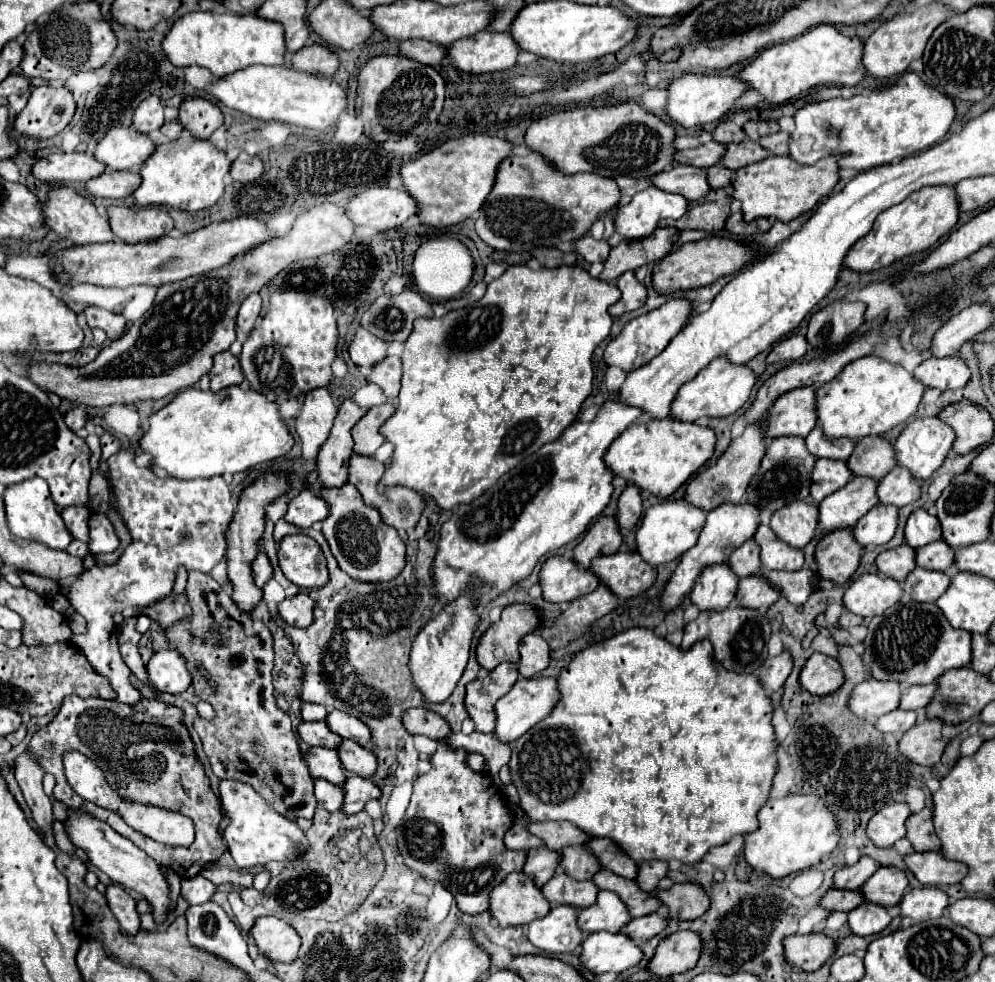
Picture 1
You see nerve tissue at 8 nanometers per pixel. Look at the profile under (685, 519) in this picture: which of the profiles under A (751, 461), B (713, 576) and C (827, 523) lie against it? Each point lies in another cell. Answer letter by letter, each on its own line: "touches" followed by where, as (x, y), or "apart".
A: touches (693, 505)
B: apart
C: apart

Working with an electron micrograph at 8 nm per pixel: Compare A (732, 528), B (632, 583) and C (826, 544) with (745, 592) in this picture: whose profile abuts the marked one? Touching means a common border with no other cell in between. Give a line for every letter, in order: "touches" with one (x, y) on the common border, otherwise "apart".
A: apart
B: apart
C: apart

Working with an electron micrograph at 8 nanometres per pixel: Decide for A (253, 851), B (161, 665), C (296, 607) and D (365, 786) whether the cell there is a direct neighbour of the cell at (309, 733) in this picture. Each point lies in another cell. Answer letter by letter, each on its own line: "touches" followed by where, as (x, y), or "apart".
A: apart
B: apart
C: apart
D: apart

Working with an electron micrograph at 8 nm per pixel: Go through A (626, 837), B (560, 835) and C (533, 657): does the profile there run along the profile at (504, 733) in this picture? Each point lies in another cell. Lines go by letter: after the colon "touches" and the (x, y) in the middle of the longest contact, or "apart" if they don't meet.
A: touches (543, 717)
B: apart
C: touches (530, 677)

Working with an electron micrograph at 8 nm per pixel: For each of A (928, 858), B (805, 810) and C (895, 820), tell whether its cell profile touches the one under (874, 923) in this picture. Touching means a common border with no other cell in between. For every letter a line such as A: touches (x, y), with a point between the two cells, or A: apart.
A: apart
B: apart
C: apart

